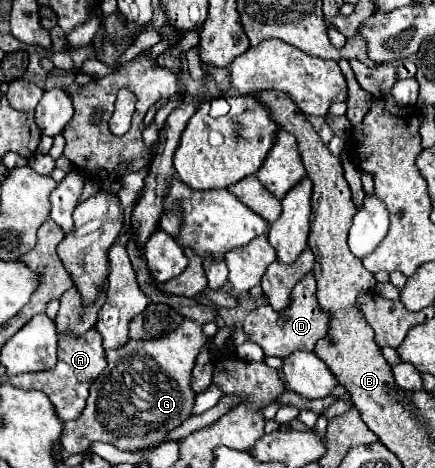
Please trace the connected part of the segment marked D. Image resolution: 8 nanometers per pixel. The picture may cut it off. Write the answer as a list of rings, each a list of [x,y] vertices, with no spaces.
[[[308,272],[308,276],[304,276],[304,280],[300,280],[294,286],[290,306],[280,314],[278,322],[276,322],[276,312],[272,310],[270,304],[260,304],[258,308],[254,308],[244,320],[244,332],[246,332],[248,340],[256,342],[264,350],[266,356],[284,358],[296,350],[314,350],[314,344],[328,330],[328,314],[324,314],[318,308],[314,292],[316,292],[316,280],[314,280],[312,272]]]

